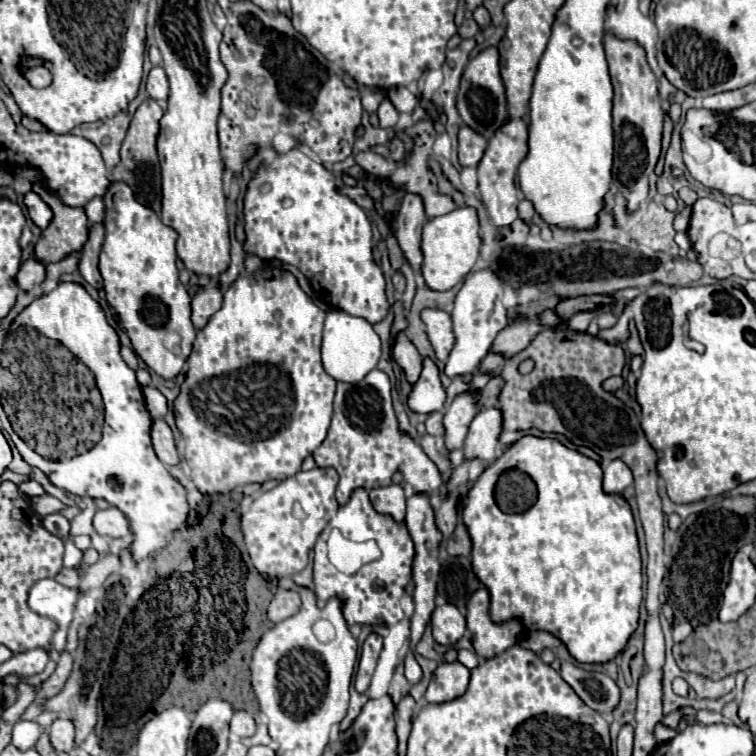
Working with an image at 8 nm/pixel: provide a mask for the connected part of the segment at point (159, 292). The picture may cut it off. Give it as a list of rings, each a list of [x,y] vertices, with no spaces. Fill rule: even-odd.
[[[114,182],[110,184],[108,192],[104,194],[106,204],[106,240],[100,252],[100,274],[104,278],[104,292],[108,298],[108,304],[118,312],[120,322],[128,330],[128,338],[132,340],[134,352],[162,378],[176,378],[186,364],[192,342],[196,338],[196,328],[190,320],[190,296],[182,282],[178,280],[176,270],[176,240],[178,234],[170,226],[162,224],[162,220],[156,216],[154,210],[138,204],[134,200],[134,194],[128,184]]]

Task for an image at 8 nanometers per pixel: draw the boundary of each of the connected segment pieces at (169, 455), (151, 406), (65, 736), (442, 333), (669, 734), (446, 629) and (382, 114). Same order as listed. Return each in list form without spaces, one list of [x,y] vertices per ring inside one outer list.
[[[152,420],[152,444],[156,450],[156,456],[164,464],[178,464],[178,450],[174,444],[174,436],[170,426],[164,420]]]
[[[144,386],[144,400],[146,400],[146,406],[148,406],[148,412],[152,418],[162,418],[168,410],[166,406],[166,398],[162,396],[160,390],[156,390],[154,386]]]
[[[58,718],[50,726],[50,742],[56,750],[70,752],[74,748],[74,724],[66,718]]]
[[[426,308],[426,310],[422,310],[422,322],[426,324],[426,334],[436,352],[436,358],[444,362],[448,358],[448,352],[454,346],[450,314],[446,314],[442,310]]]
[[[659,722],[654,729],[654,736],[659,745],[670,741],[676,734],[675,729],[666,727],[661,722]]]
[[[454,604],[436,606],[430,616],[430,626],[436,642],[444,646],[454,646],[466,632],[466,618]]]
[[[386,98],[380,108],[378,108],[378,118],[380,118],[380,128],[392,128],[398,122],[398,112],[392,106],[392,102]]]

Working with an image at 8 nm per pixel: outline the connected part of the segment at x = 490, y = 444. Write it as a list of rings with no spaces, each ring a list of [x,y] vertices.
[[[490,408],[490,410],[482,410],[470,424],[468,436],[464,440],[464,458],[466,460],[486,460],[486,462],[494,462],[496,460],[496,442],[500,436],[500,426],[502,424],[502,416],[500,410]]]

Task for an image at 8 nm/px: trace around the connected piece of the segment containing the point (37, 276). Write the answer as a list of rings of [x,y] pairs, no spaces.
[[[36,258],[24,260],[20,264],[20,272],[16,276],[18,286],[22,290],[32,290],[36,284],[42,284],[44,278],[46,278],[46,266],[40,260],[36,260]]]

